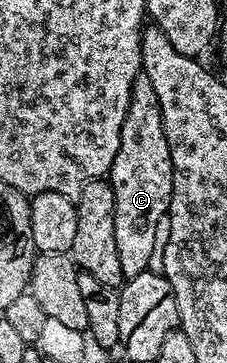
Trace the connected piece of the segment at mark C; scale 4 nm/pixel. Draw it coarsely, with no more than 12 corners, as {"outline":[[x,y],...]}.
{"outline":[[139,73],[108,176],[123,280],[170,209],[160,100]]}

